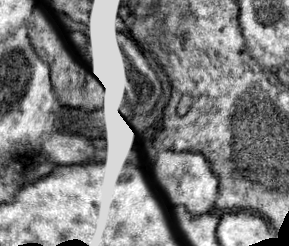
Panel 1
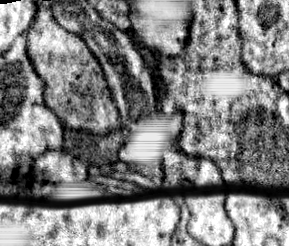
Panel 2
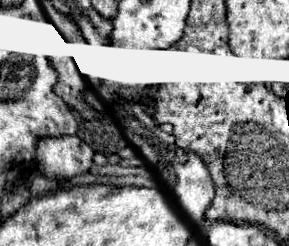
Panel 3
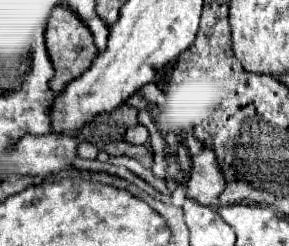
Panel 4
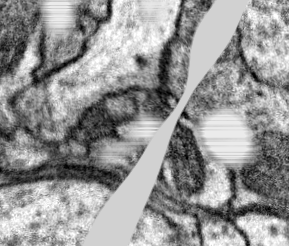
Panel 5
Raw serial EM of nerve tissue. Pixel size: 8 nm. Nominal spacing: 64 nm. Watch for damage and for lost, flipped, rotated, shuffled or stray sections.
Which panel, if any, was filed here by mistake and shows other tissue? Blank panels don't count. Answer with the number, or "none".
none

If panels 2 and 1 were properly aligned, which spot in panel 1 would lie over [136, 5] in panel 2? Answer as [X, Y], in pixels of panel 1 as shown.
[131, 6]

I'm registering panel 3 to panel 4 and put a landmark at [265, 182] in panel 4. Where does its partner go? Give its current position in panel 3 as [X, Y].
[256, 199]

